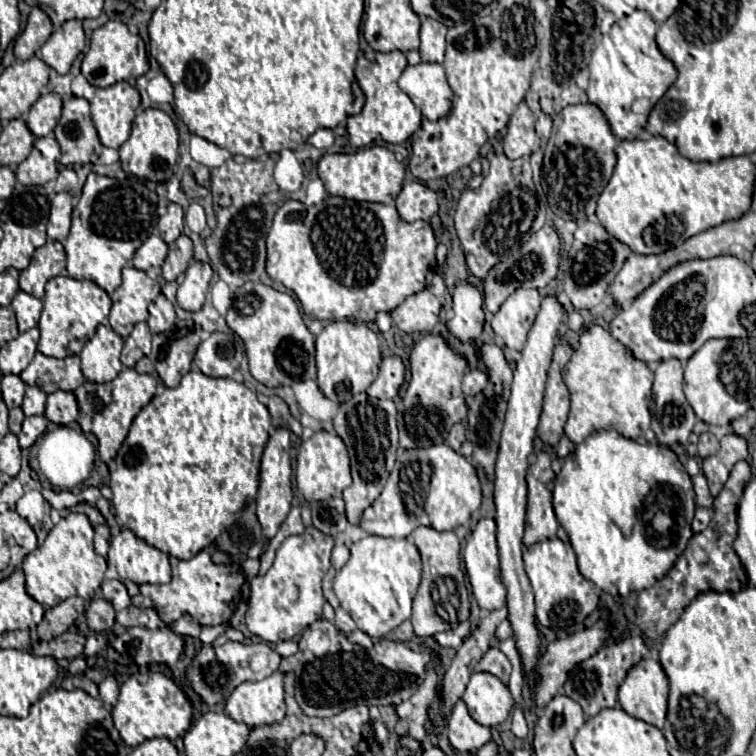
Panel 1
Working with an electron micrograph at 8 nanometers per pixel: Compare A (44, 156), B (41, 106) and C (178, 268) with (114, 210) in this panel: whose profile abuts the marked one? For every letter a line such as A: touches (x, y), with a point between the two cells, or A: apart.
A: apart
B: apart
C: apart

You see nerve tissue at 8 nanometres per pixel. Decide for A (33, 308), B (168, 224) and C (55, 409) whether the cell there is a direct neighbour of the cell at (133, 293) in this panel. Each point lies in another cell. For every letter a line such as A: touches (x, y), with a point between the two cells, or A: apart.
A: apart
B: apart
C: apart

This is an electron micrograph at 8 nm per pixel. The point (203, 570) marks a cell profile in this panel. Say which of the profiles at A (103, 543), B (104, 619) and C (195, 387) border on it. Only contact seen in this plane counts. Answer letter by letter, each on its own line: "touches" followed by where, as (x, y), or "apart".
A: apart
B: apart
C: touches (190, 557)

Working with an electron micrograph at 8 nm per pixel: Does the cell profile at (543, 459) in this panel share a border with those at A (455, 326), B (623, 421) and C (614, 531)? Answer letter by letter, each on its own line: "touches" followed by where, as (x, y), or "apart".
A: apart
B: apart
C: touches (552, 499)

